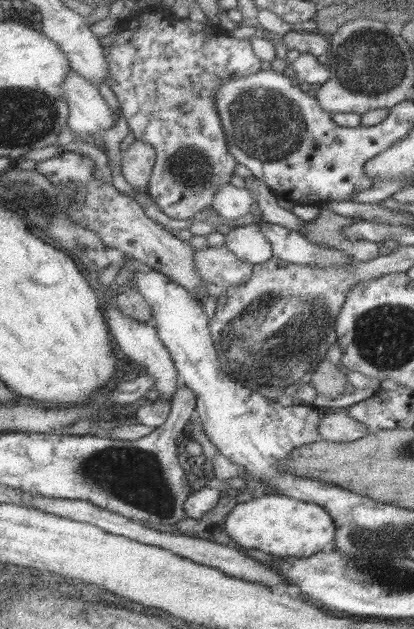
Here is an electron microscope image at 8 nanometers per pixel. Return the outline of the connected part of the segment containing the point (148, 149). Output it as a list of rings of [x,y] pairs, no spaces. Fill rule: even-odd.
[[[136,139],[123,152],[121,171],[132,188],[148,193],[149,182],[153,178],[156,166],[156,151],[152,145]]]

